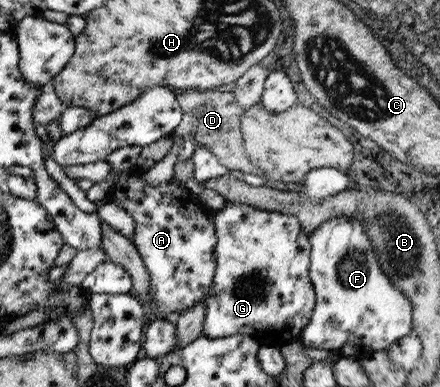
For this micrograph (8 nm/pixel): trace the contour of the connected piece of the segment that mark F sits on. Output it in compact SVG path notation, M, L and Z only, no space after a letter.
M340 213L322 221L307 237L310 247L307 275L315 294L315 303L306 326L301 330L300 344L338 351L342 357L353 357L361 361L409 333L412 327L411 302L400 289L390 284L382 272L376 251L358 219Z

